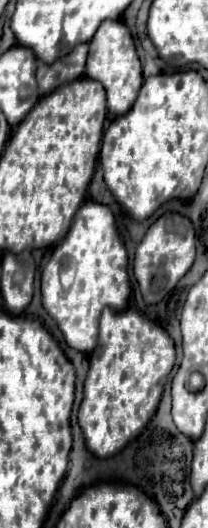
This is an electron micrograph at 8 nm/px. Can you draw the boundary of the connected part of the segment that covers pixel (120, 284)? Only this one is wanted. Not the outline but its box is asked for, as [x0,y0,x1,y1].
[41,199,131,353]

